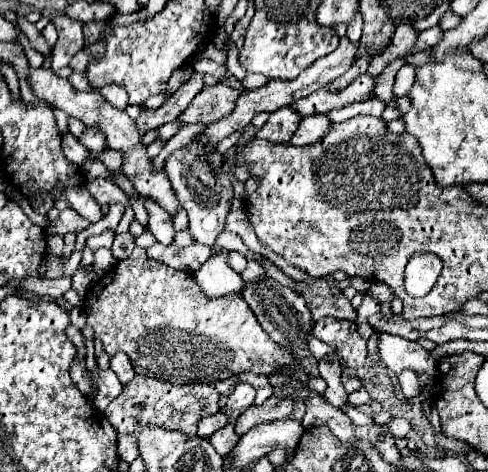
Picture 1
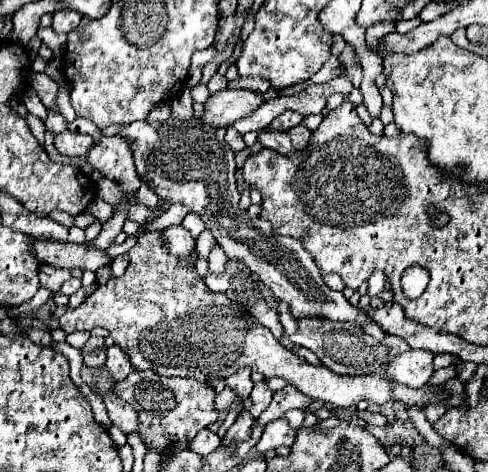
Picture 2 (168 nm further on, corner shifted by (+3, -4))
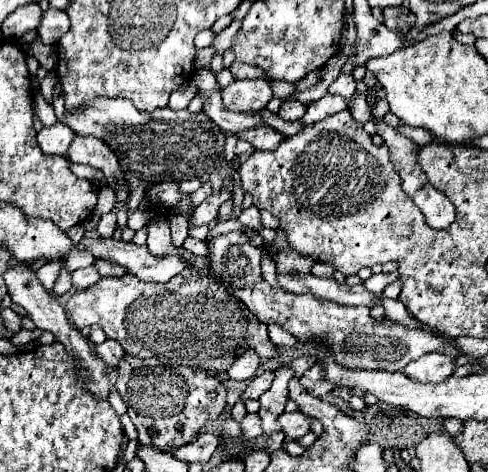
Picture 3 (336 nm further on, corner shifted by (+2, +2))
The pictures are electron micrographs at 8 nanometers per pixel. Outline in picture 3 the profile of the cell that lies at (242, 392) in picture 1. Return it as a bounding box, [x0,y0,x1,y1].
[229,352,261,382]

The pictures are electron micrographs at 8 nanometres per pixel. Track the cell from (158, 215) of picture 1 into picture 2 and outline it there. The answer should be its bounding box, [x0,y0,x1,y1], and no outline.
[162,226,194,256]

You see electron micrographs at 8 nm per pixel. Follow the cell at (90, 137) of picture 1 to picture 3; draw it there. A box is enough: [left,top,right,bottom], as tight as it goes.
[37,122,77,156]

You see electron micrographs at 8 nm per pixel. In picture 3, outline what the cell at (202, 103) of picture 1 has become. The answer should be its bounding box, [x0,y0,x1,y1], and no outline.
[221,80,273,112]

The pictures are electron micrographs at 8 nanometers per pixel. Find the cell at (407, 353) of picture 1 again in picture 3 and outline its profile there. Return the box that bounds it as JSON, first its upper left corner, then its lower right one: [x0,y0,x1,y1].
[403,352,455,382]

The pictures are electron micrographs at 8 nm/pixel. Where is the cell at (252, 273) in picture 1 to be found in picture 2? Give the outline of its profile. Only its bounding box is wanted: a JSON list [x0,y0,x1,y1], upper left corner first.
[208,245,228,274]

